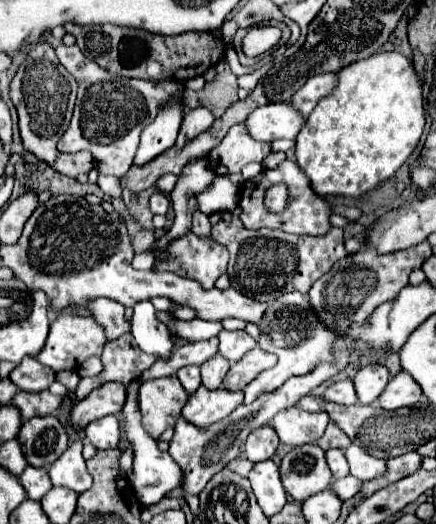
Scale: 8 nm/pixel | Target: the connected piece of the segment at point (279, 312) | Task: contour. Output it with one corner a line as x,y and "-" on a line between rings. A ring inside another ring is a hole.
290,292
274,302
268,304
266,316
260,320
260,338
258,346
266,352
272,352
278,356
278,364
272,370
260,372
256,380
252,380
244,394
244,402
250,404
254,398
258,398
264,392
276,390
280,384
284,384
292,376
304,376
306,372
312,372
322,362
334,362
338,356
334,356
334,342
340,338
338,332
324,328
324,324
314,316
314,308
310,308
310,300
302,292

